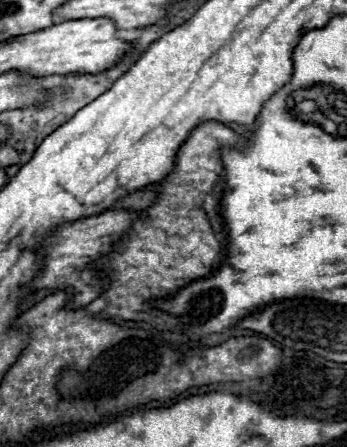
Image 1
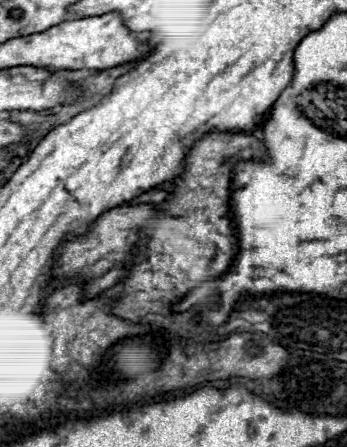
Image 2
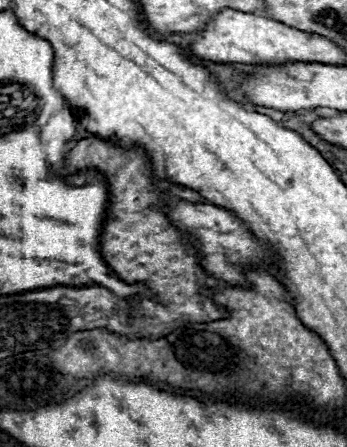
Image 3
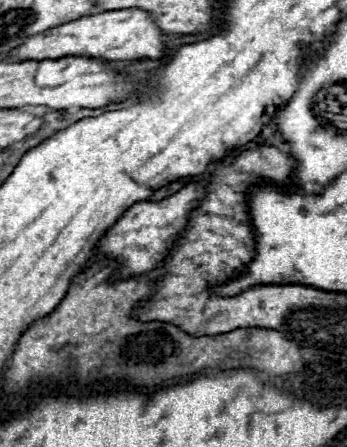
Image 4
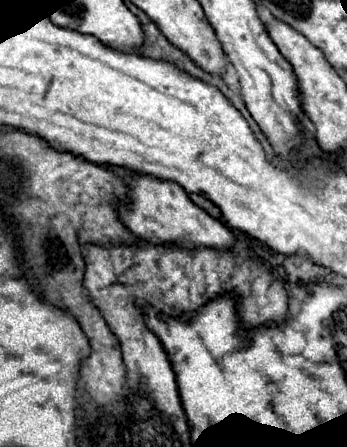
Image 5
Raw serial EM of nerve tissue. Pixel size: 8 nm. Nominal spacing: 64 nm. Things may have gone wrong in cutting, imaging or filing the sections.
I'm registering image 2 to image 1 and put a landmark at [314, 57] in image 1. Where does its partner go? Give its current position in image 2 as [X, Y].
[314, 57]

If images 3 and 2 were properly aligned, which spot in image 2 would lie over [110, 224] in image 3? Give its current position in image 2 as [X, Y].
[236, 224]

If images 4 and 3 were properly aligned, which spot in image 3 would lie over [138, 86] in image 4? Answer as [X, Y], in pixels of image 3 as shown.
[208, 86]

